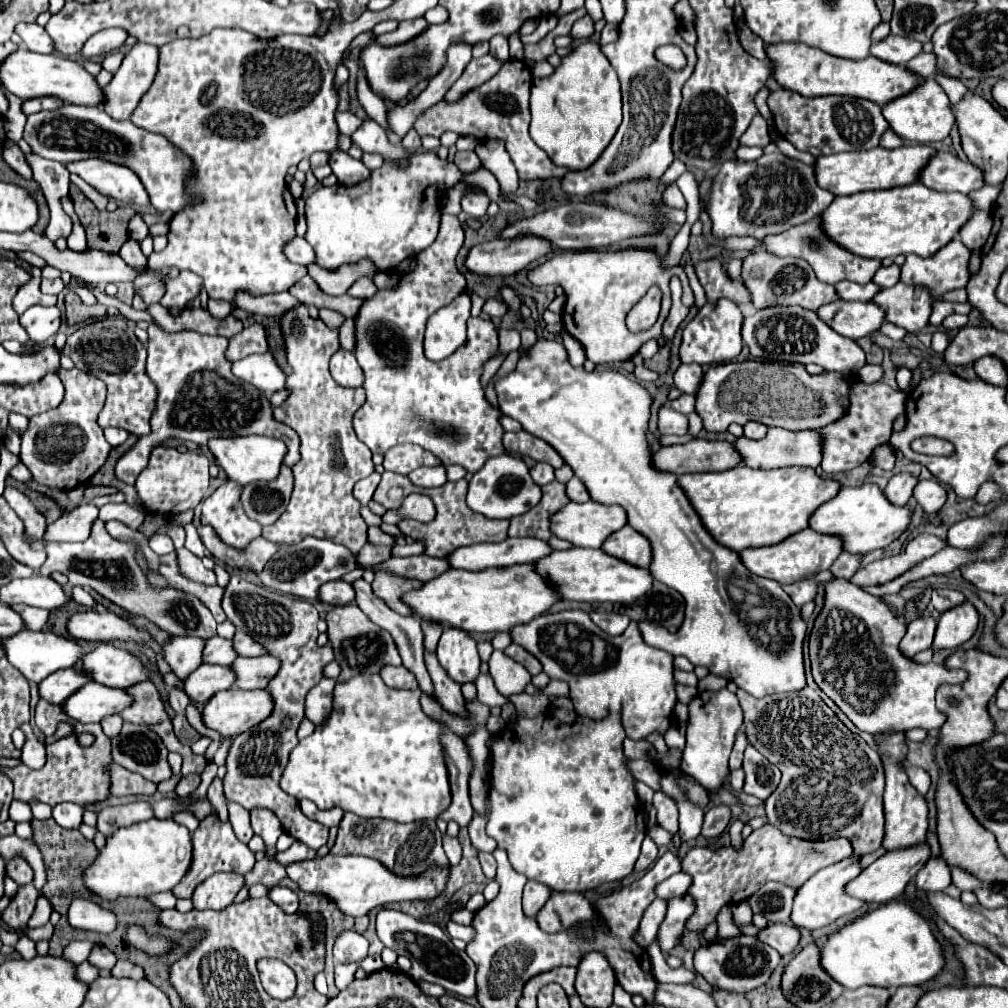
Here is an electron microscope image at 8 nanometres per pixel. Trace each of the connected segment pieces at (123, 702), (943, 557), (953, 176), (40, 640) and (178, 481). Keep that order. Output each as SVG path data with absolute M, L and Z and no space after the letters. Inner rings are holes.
M93 681L71 695L63 707L75 721L97 723L103 717L119 715L123 707L131 707L131 695L125 689L113 689Z
M943 547L939 555L933 555L931 559L923 559L923 563L917 563L915 567L911 567L911 571L905 571L899 579L893 579L891 583L883 583L883 585L865 587L865 591L875 597L883 597L887 593L899 593L903 587L907 587L913 581L937 575L937 573L951 573L953 569L959 569L963 563L969 563L969 561L971 561L969 551Z
M943 151L929 161L921 175L921 183L937 191L957 191L967 195L985 185L983 173L971 161L961 161L959 157Z
M21 631L19 635L13 635L11 639L3 639L3 645L5 645L7 659L29 681L35 681L35 683L39 683L41 679L45 679L47 675L51 675L51 673L55 673L59 669L73 667L85 655L85 649L75 639L67 639L67 637L55 635L51 631Z
M155 447L151 451L149 465L137 477L135 491L143 509L151 515L177 515L187 509L195 509L211 491L209 459L203 453L179 453L171 447Z

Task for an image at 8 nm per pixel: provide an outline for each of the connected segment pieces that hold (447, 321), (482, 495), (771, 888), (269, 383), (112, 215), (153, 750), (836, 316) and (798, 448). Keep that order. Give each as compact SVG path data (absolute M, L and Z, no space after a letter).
M467 293L455 297L453 303L441 307L427 321L425 355L433 361L445 359L465 343L467 319L471 317L471 299Z
M507 453L487 459L481 471L475 473L473 479L469 481L467 505L475 513L481 513L489 519L511 519L515 515L523 515L523 511L529 511L531 507L535 507L539 499L541 499L541 487L531 479L529 467L525 465L525 461Z
M765 883L755 895L751 895L747 901L755 911L761 911L769 923L791 923L791 907L793 907L793 897L795 897L793 887L787 887L785 883Z
M267 351L263 355L249 355L233 363L233 373L255 385L257 389L265 391L267 395L285 387L285 373L275 363L275 357Z
M73 189L75 213L87 231L87 245L107 253L119 253L121 245L129 239L129 219L137 213L131 205L123 205L115 211L99 211L79 189Z
M123 723L121 733L111 739L111 745L117 765L139 773L153 783L161 783L173 775L167 763L167 747L149 727Z
M835 301L819 307L817 313L839 335L855 341L871 335L873 331L879 331L885 321L883 307L873 301Z
M771 427L765 439L753 441L747 437L739 437L735 441L737 451L743 455L745 465L753 469L777 469L777 467L817 467L821 463L821 439L817 431L787 431L781 427Z

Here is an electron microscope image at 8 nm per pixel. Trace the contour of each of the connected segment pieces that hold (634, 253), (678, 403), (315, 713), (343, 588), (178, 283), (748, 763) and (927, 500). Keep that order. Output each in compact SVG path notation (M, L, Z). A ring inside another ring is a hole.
M627 249L627 251L585 251L585 253L559 253L557 257L549 259L549 263L543 263L527 273L531 283L557 283L563 287L567 295L567 303L563 307L563 325L565 329L581 341L585 347L587 359L591 359L595 365L603 363L621 363L629 361L643 343L649 339L655 339L659 347L669 343L663 333L661 325L669 315L671 309L671 293L669 293L669 279L677 275L683 285L683 303L687 307L693 305L693 291L689 285L689 279L683 271L683 267L671 267L671 269L661 269L659 267L659 257L657 253L649 249ZM649 287L659 287L663 293L661 299L661 315L657 323L643 333L631 333L625 327L625 315L629 309L645 295Z
M681 395L679 399L671 401L669 407L679 411L679 413L683 413L683 415L689 415L689 413L695 411L695 397L693 395Z
M323 677L307 695L307 703L305 703L305 715L307 719L317 725L323 723L327 719L327 715L331 713L333 707L333 687L335 687L335 679Z
M329 581L321 587L319 599L329 605L349 605L351 601L355 601L355 589L345 581Z
M181 271L175 279L171 279L165 287L165 295L161 299L161 305L183 305L189 303L193 297L201 293L203 281L199 275L191 271Z
M747 745L745 749L743 771L745 771L743 791L759 799L767 799L781 779L781 773L753 745Z
M919 481L919 485L915 487L913 497L925 509L927 519L937 525L939 523L937 511L943 507L943 503L947 499L947 491L941 487L941 483L937 483L937 481Z

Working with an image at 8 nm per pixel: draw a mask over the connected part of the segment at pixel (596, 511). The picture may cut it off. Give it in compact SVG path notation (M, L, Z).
M571 501L551 517L551 531L575 547L599 549L623 525L627 525L627 513L619 505L601 505L597 501Z

